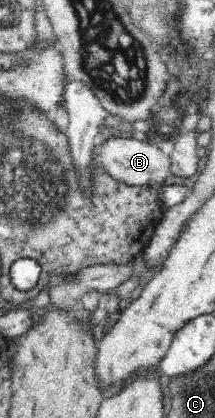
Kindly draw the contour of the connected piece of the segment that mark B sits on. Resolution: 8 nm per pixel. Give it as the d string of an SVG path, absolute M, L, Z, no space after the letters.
M123 137L108 138L93 147L92 154L97 157L97 163L114 178L128 185L152 185L161 183L171 173L171 157L161 151L157 143L138 141Z

